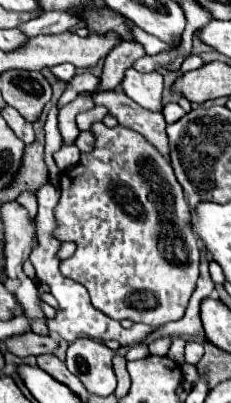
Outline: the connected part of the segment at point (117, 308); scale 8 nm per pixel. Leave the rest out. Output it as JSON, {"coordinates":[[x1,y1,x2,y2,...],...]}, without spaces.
{"coordinates":[[94,122,90,126,90,132,94,134,96,142,94,142,94,148,90,152,80,152,80,162,70,168,70,170,64,170,60,174,60,202,54,210,54,218,56,218,56,228,54,228,54,238,60,240,60,242,74,242,76,244,76,252,64,260,60,264,60,270,64,276,80,282,88,294,90,294,90,300,92,300,92,306,100,312,104,312,106,316,114,318,114,320,132,320,132,322,144,322,144,324,150,324,154,328,160,328,168,322,174,322,174,320,180,320,184,316,184,310,188,306,188,300,196,288,196,280,198,280,198,238,196,234,192,232,192,222,190,222,190,208,188,208,188,202,184,198,184,192,182,192,182,186,178,184,176,176,174,176,174,170,170,166,170,162,148,142,144,140,144,136,140,136,138,132,130,130,130,128,124,128,124,126,116,126,116,128,106,128,102,122]]}

